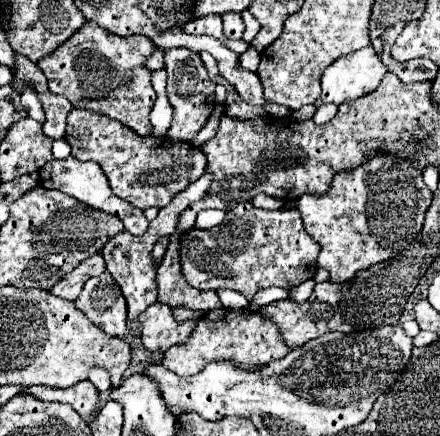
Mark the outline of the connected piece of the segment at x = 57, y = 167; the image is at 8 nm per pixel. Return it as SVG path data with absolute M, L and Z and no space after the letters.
M73 156L65 158L65 160L51 160L47 162L41 170L39 170L39 176L41 176L41 186L45 188L55 188L55 190L61 190L73 198L77 198L79 202L87 204L87 206L93 206L97 210L103 210L103 212L109 212L113 216L119 216L127 228L127 232L135 234L135 236L143 236L143 232L147 232L147 226L149 226L149 220L145 218L143 210L135 208L133 204L127 204L125 200L117 198L111 188L109 188L109 182L103 174L103 170L99 168L99 164L95 162L79 162L75 160Z

